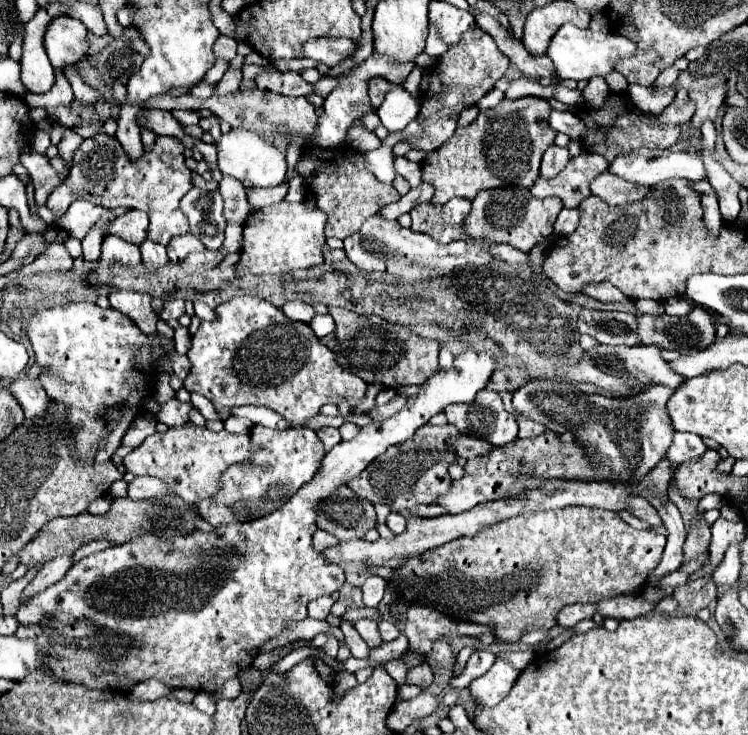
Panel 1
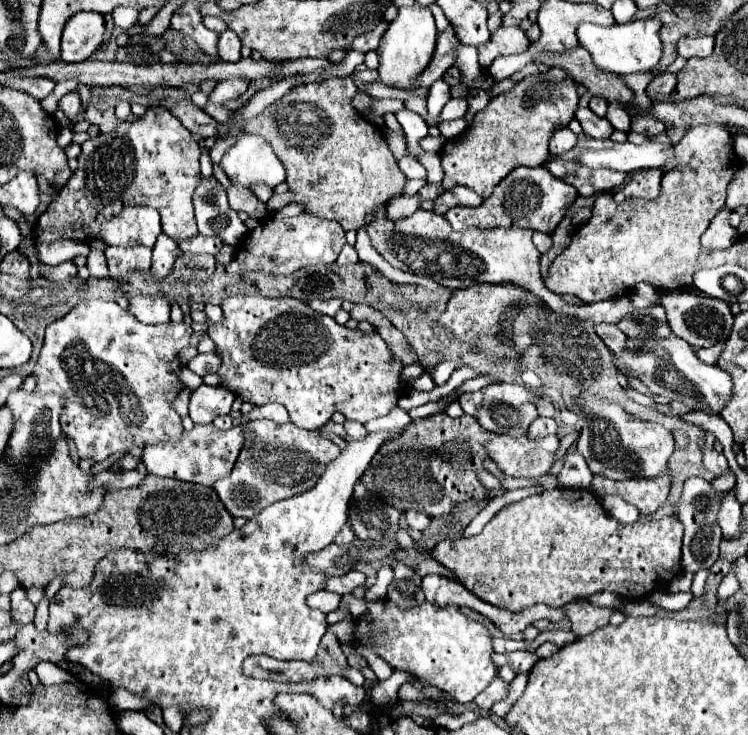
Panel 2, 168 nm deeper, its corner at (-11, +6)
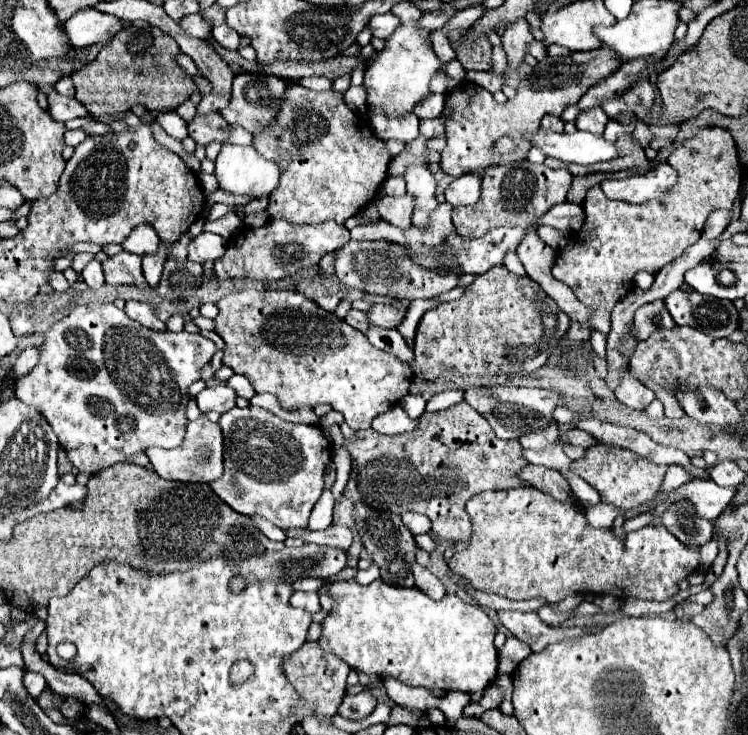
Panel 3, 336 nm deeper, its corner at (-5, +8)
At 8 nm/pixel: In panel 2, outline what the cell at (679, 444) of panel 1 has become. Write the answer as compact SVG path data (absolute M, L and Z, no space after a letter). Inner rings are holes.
M700 440L700 446L702 446L702 452L704 452L704 466L706 466L714 476L724 476L724 474L730 472L724 454L718 454L714 448L708 448L704 440Z

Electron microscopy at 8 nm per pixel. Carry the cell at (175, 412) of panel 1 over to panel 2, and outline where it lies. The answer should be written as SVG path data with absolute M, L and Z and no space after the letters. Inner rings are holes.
M202 384L190 398L190 418L196 424L210 424L216 416L230 414L234 398L236 396L224 386Z

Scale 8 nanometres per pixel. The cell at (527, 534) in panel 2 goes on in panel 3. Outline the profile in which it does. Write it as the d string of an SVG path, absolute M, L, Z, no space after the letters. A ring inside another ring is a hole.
M512 488L512 490L494 490L494 492L480 492L474 498L468 500L466 504L466 512L472 518L472 538L470 544L456 552L450 560L448 560L448 568L462 576L464 580L468 580L476 590L482 592L490 592L490 594L498 594L510 600L530 600L530 598L546 598L548 602L560 602L570 594L594 594L594 596L602 596L602 594L612 594L620 600L632 596L632 598L642 598L642 600L668 600L678 592L678 582L684 580L686 576L690 576L696 568L698 568L698 548L686 548L676 536L672 536L664 526L646 526L642 530L618 536L614 534L614 530L610 528L592 528L582 512L582 508L576 502L558 502L554 500L550 494L544 494L536 488Z

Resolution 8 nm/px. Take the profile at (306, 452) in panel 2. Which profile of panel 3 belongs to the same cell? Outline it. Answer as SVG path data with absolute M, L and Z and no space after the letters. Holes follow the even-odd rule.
M256 406L232 408L220 416L218 424L224 434L224 474L210 484L212 490L238 514L264 516L284 532L290 528L308 528L312 506L324 488L324 468L330 462L330 442L322 436L320 428L284 422L276 414Z

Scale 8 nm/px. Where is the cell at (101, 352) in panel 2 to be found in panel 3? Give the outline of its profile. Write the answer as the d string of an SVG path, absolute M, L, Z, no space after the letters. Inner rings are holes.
M90 302L90 304L84 304L84 306L76 306L66 318L58 320L56 324L50 326L50 330L44 334L44 342L40 346L40 360L36 364L36 368L26 374L24 378L16 380L16 396L30 404L30 406L36 406L42 416L50 422L52 430L56 432L60 444L64 446L66 450L66 456L68 460L74 464L74 468L78 468L80 472L86 472L86 470L102 470L106 466L112 466L116 462L124 462L128 456L136 454L136 452L144 452L146 448L150 446L160 446L160 448L178 448L184 440L184 430L186 430L186 416L184 416L184 408L188 404L188 386L196 380L200 380L200 368L214 356L216 352L216 346L214 342L206 340L204 336L200 334L188 334L188 332L170 332L170 330L164 330L164 332L154 332L134 320L130 320L126 316L124 310L116 308L114 304L104 304L104 302Z

